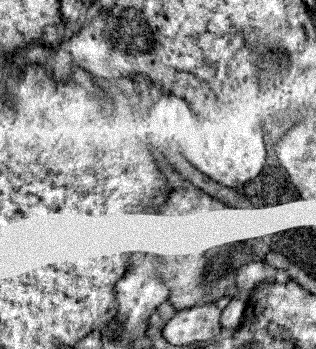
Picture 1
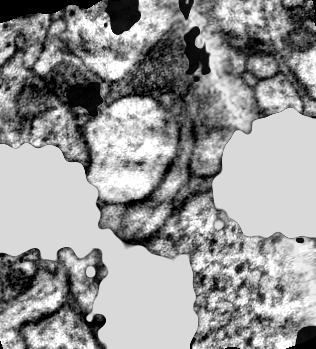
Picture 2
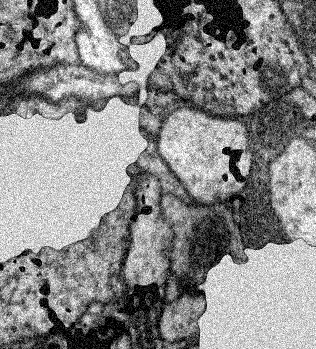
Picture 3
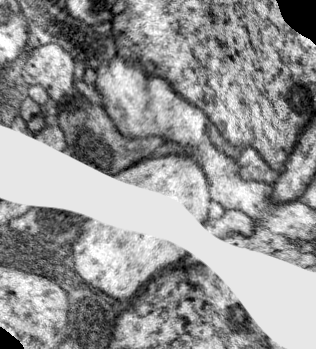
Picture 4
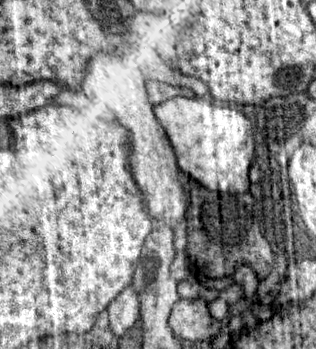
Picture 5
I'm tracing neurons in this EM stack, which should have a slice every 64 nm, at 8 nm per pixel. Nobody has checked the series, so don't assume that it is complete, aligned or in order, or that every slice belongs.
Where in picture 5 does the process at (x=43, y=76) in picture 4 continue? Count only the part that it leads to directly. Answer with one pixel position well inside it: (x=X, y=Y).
(x=191, y=320)

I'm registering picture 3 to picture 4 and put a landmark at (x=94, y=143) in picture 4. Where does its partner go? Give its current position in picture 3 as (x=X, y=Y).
(x=202, y=242)

